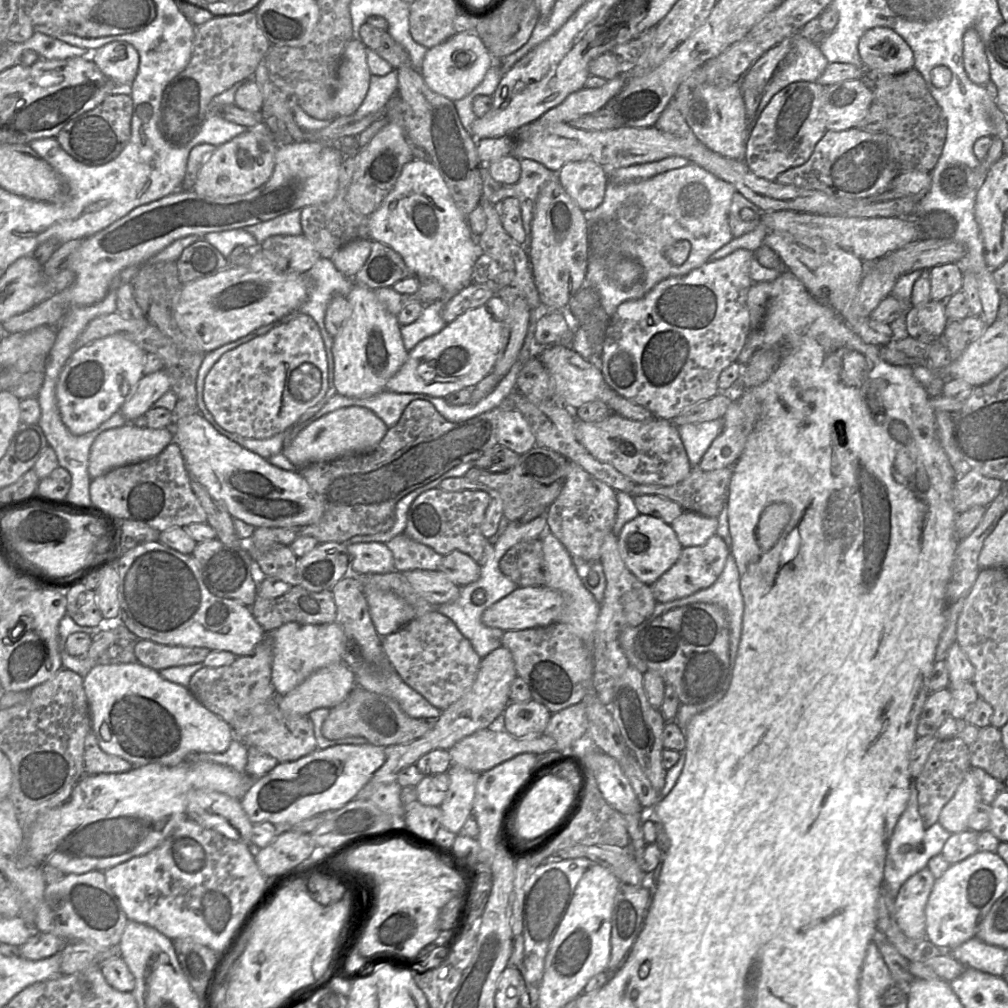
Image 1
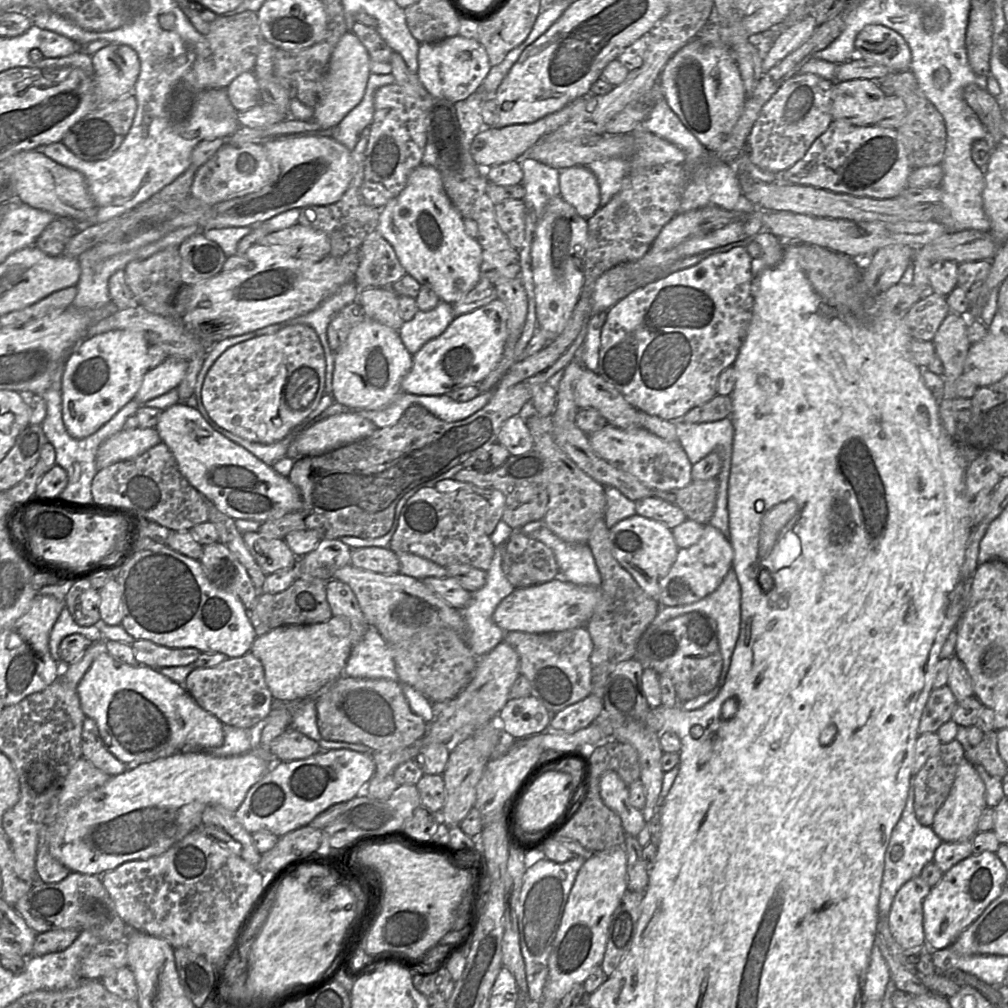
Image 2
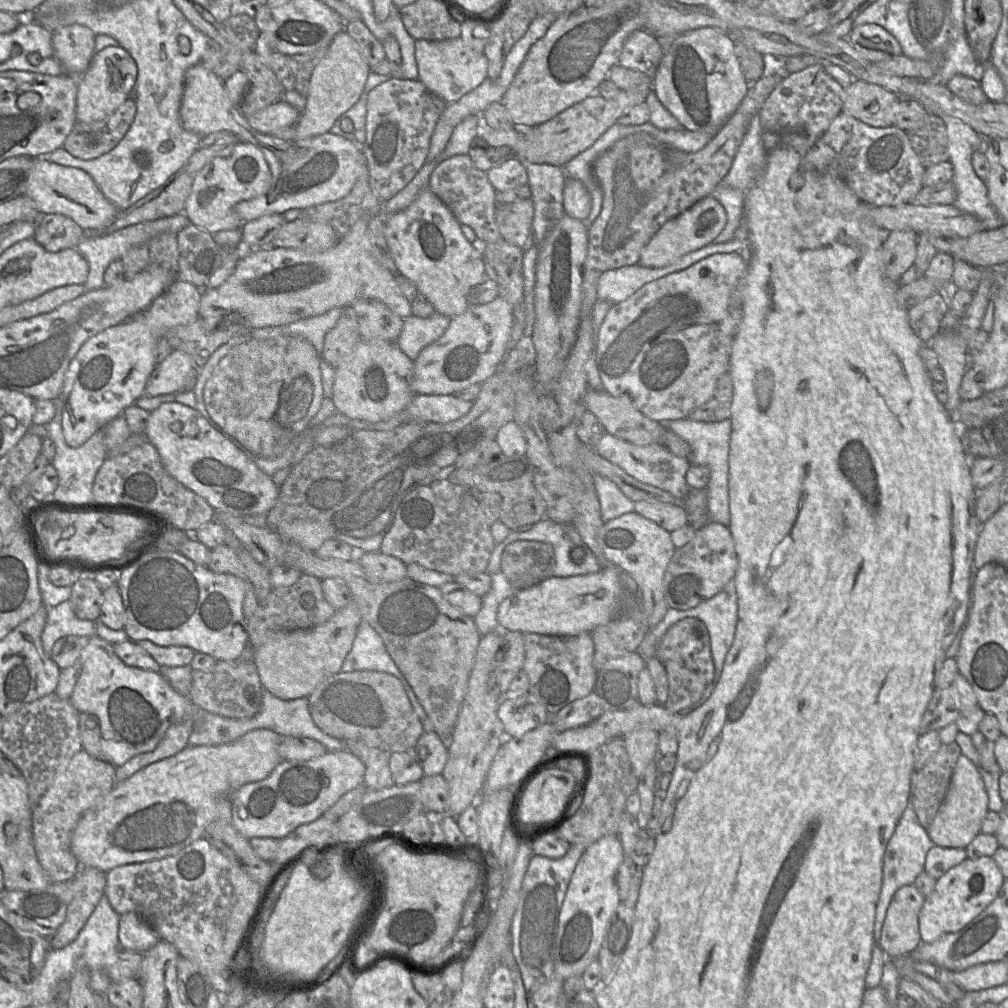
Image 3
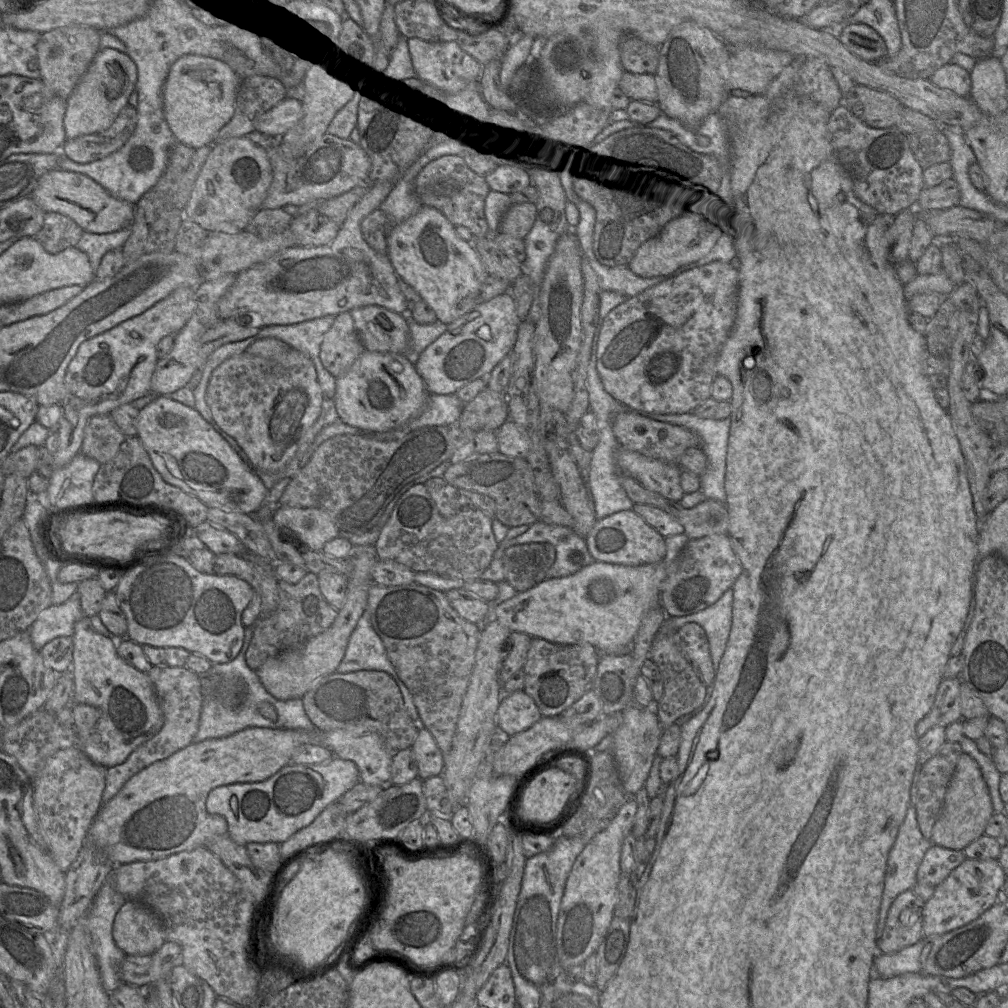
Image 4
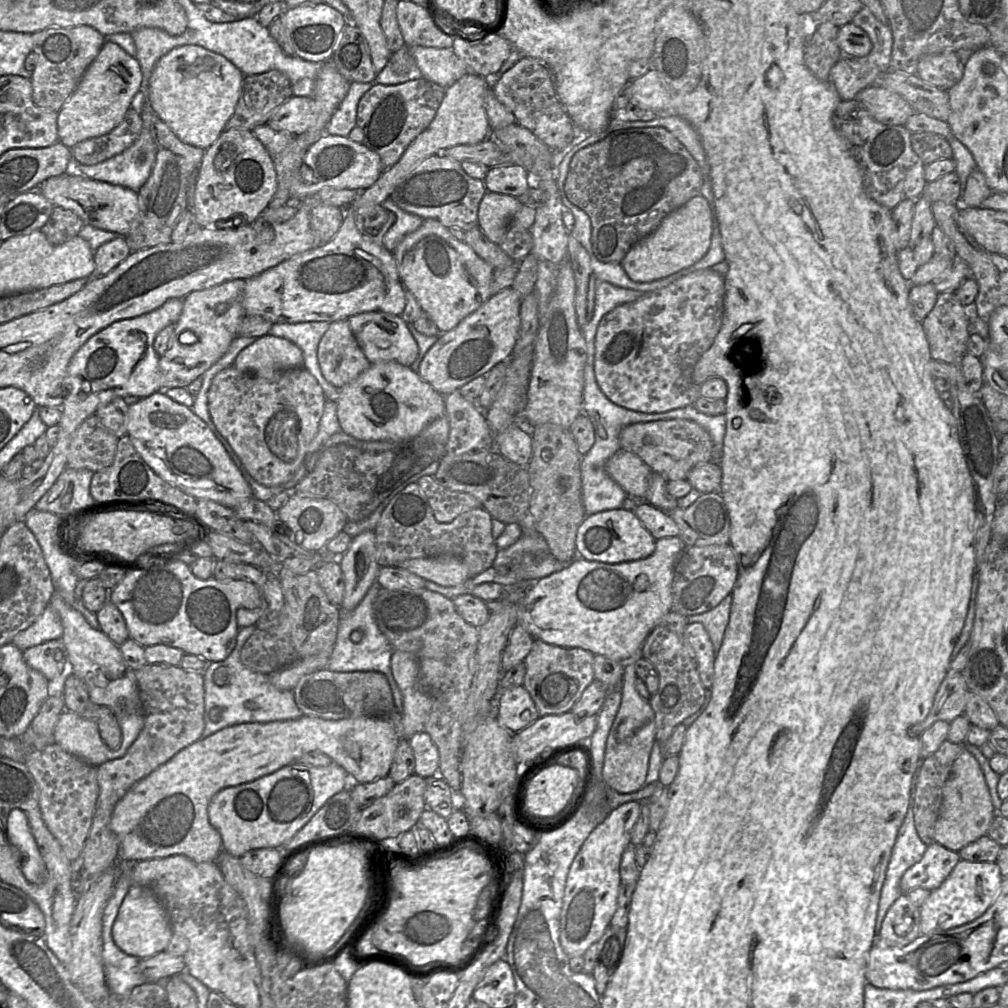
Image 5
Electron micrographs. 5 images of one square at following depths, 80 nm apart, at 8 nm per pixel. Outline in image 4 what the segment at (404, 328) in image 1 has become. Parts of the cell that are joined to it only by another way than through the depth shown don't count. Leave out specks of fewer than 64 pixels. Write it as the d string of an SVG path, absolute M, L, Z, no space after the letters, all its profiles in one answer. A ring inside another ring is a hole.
M411 317L407 318L407 322L410 343L403 354L414 365L421 353L447 330L447 325L438 320L429 325L420 325Z

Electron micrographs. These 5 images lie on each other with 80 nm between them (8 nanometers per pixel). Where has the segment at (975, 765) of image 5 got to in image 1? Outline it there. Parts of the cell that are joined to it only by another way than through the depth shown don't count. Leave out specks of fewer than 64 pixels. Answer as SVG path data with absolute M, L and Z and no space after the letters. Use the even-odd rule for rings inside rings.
M969 771L951 800L940 812L938 823L950 834L968 829L968 820L981 802L977 780Z

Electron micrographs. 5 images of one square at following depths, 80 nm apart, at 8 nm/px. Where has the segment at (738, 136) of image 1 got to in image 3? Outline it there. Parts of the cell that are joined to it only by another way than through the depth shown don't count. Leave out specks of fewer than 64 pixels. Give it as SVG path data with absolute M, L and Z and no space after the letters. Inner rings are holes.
M696 28L679 34L663 53L652 76L652 90L662 105L689 131L717 133L745 97L750 83L743 76L733 39L714 28Z

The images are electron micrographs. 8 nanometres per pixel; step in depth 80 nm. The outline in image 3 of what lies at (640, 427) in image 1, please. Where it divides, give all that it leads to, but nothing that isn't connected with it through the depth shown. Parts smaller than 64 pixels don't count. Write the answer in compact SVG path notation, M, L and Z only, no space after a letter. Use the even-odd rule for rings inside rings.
M604 432L594 450L633 478L664 490L674 498L682 500L689 492L685 475L691 466L690 459L674 455L662 443L636 445Z

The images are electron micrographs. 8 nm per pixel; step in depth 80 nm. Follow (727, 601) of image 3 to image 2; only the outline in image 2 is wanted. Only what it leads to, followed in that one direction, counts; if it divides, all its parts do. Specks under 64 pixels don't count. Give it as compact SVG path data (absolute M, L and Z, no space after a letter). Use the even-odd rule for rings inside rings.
M731 568L718 588L701 600L688 604L689 612L711 617L717 626L717 637L723 660L718 685L723 685L740 631L741 594L736 573Z

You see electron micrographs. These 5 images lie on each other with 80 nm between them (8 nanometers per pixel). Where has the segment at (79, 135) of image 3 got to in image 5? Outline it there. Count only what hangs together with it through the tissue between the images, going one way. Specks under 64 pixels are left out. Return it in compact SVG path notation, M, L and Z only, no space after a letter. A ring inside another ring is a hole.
M130 108L122 122L111 132L79 142L71 148L72 158L80 165L95 165L129 148L143 127L141 116Z

